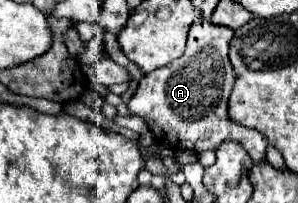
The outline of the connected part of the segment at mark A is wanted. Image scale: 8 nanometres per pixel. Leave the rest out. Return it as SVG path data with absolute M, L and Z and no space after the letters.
M198 20L190 28L186 52L150 74L146 74L138 90L128 102L130 114L140 116L158 144L172 150L188 150L194 154L216 150L222 142L240 142L250 154L254 164L264 164L268 142L256 130L238 126L228 120L228 96L234 86L234 70L228 60L228 46L234 32L226 26L214 26L208 20Z

